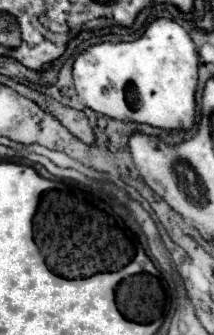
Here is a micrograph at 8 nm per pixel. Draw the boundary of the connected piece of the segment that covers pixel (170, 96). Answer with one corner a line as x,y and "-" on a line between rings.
154,20
142,38
134,42
104,42
84,50
74,62
74,88
78,98
94,112
120,122
138,122
162,130
190,130
196,120
198,50
188,32
174,20

